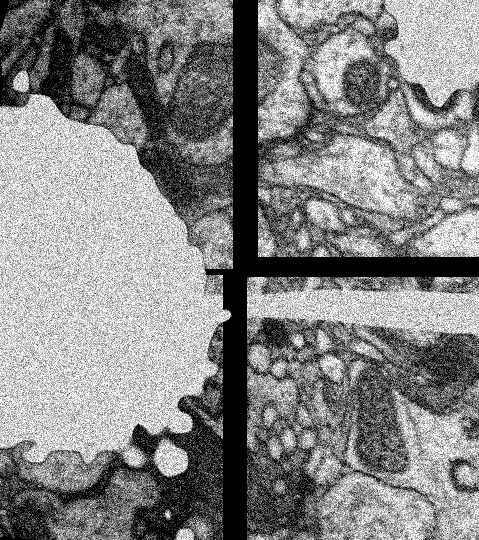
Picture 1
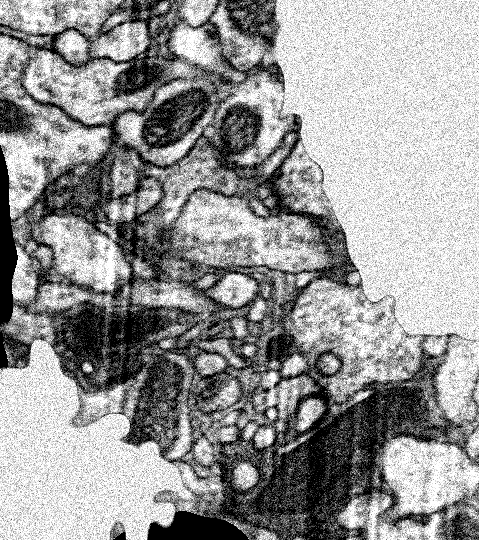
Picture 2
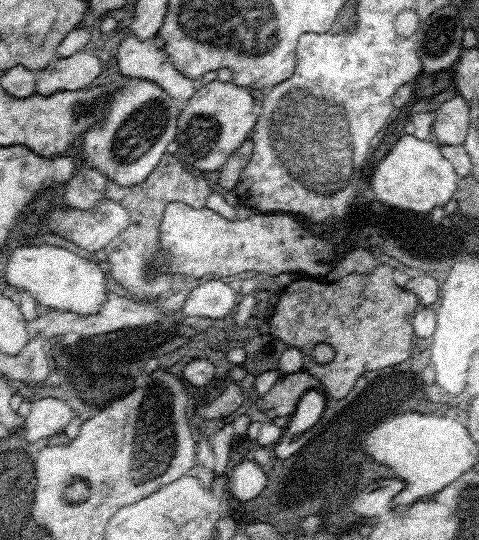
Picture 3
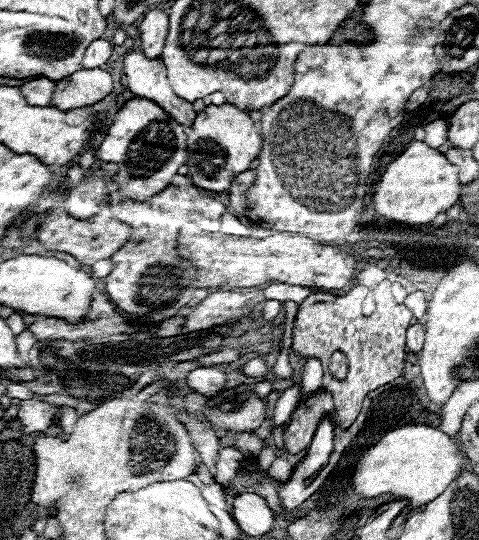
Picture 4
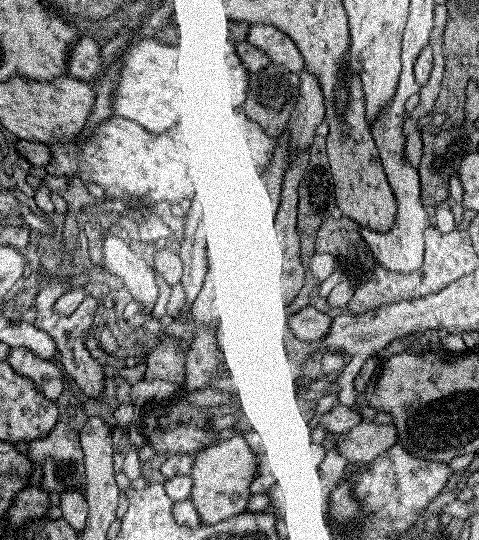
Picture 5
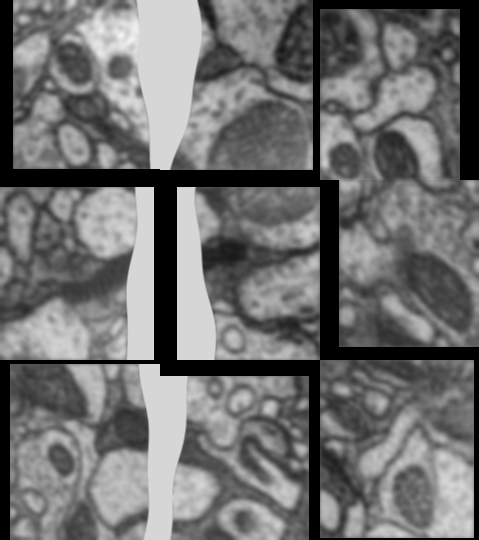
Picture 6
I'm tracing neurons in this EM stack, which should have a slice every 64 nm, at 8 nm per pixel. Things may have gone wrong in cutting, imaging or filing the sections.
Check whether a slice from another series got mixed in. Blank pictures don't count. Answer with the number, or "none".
5

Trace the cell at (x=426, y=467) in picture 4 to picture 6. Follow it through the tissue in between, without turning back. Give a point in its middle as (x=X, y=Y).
(x=124, y=481)

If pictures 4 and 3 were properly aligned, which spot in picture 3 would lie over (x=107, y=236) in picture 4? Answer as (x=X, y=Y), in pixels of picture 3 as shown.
(x=103, y=220)

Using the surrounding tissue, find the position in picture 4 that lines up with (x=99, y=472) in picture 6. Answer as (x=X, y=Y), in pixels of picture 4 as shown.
(x=437, y=439)

